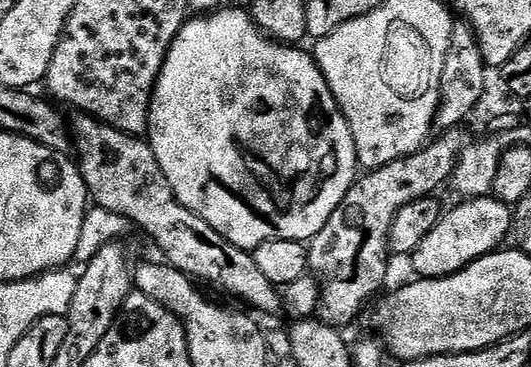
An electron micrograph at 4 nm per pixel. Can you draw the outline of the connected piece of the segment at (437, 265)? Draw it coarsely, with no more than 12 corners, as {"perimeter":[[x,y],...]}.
{"perimeter":[[467,197],[411,254],[440,279],[504,246],[513,211]]}

